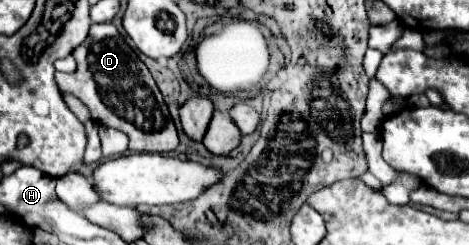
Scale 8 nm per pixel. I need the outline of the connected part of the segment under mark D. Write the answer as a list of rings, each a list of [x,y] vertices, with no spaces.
[[[113,23],[91,25],[87,39],[73,51],[73,57],[77,61],[75,73],[55,73],[61,93],[73,93],[79,97],[87,105],[95,123],[125,133],[133,153],[177,149],[177,129],[151,73],[125,43]]]

